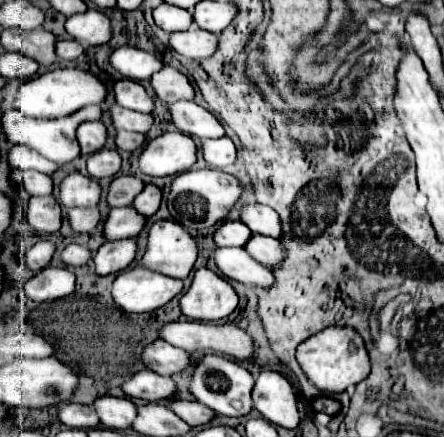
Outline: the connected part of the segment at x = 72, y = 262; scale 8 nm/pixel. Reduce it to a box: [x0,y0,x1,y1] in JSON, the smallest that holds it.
[60,244,90,266]

